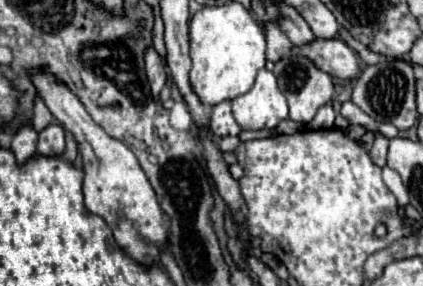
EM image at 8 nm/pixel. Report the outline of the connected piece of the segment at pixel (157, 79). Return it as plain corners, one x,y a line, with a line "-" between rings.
150,46
144,50
144,62
146,62
146,74
148,74
148,80
150,80
150,86
152,86
152,92
158,100
160,96
160,90
162,86
166,84
166,70
164,70
164,60
162,56

